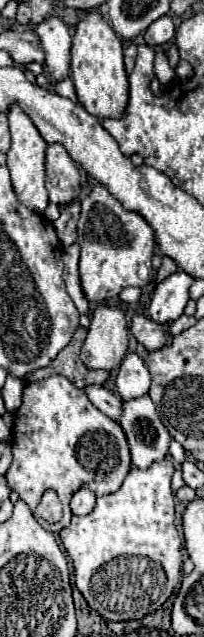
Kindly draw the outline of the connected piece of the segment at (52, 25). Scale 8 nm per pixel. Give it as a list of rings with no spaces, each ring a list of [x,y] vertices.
[[[50,16],[36,26],[36,34],[46,54],[44,66],[48,74],[54,80],[68,78],[70,76],[70,46],[72,46],[72,36],[68,26],[60,18]]]

